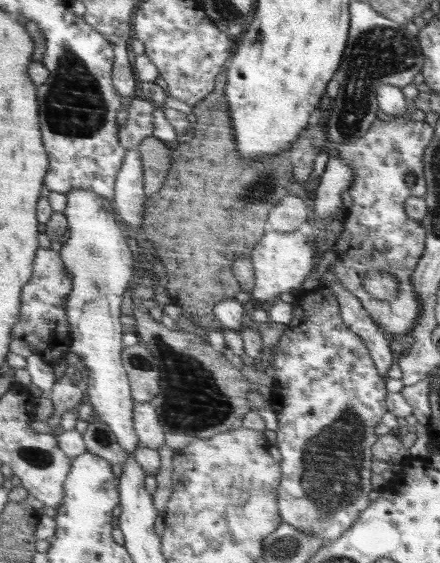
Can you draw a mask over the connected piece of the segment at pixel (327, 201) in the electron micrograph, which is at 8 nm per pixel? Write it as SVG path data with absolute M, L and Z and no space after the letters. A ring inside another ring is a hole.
M333 154L315 190L313 212L320 217L334 217L342 206L341 194L349 190L353 179L353 167Z

